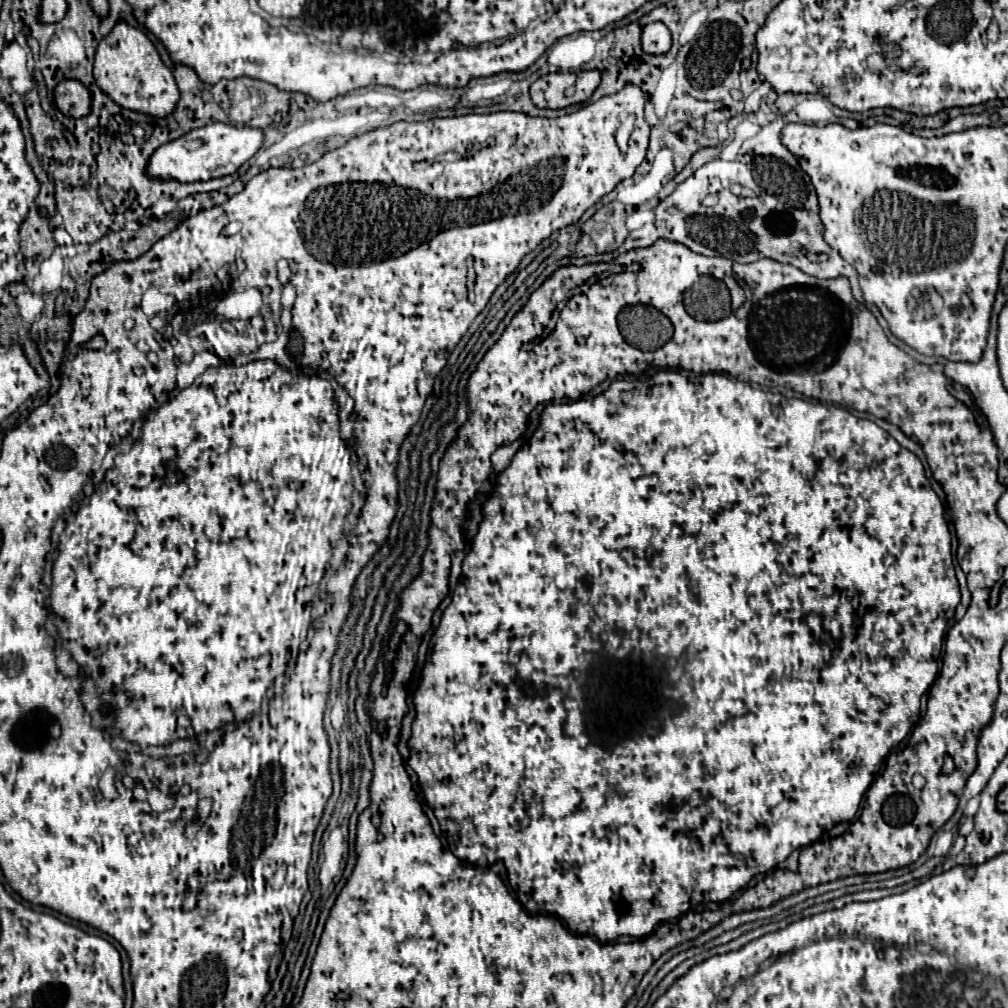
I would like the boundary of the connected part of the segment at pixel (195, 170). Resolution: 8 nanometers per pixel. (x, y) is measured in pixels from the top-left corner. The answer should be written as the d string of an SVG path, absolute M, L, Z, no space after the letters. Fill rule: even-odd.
M214 122L188 134L180 136L178 140L166 142L160 146L146 164L146 174L152 180L178 180L178 182L198 182L198 180L212 180L220 176L234 174L246 160L250 160L256 150L262 146L262 130L258 128L236 128L230 124ZM188 140L200 140L196 150L186 150L184 144Z

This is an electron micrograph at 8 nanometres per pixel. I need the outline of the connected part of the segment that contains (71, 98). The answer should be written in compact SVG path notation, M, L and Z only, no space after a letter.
M62 80L54 88L56 108L70 118L82 118L90 112L90 92L78 80Z

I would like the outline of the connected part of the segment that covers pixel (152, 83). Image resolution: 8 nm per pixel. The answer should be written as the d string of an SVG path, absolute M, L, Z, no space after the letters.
M124 22L116 24L116 28L98 44L94 78L98 88L122 108L154 118L166 118L168 114L172 114L180 100L176 80L156 54L156 48L150 44L148 36L142 30L132 28Z

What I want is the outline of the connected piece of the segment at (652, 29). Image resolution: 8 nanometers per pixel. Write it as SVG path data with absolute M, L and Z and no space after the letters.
M654 22L654 24L648 24L644 26L642 30L642 50L646 54L666 54L672 46L672 38L670 38L670 32L664 24L660 22Z

